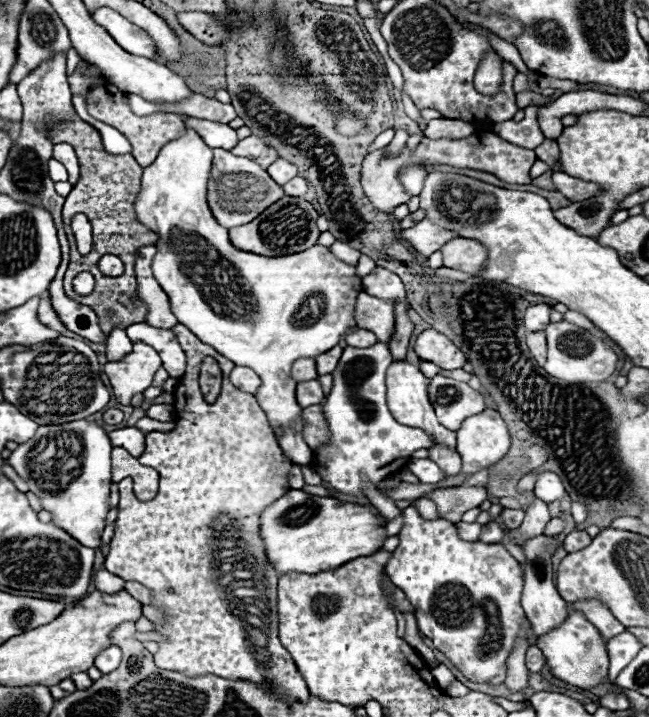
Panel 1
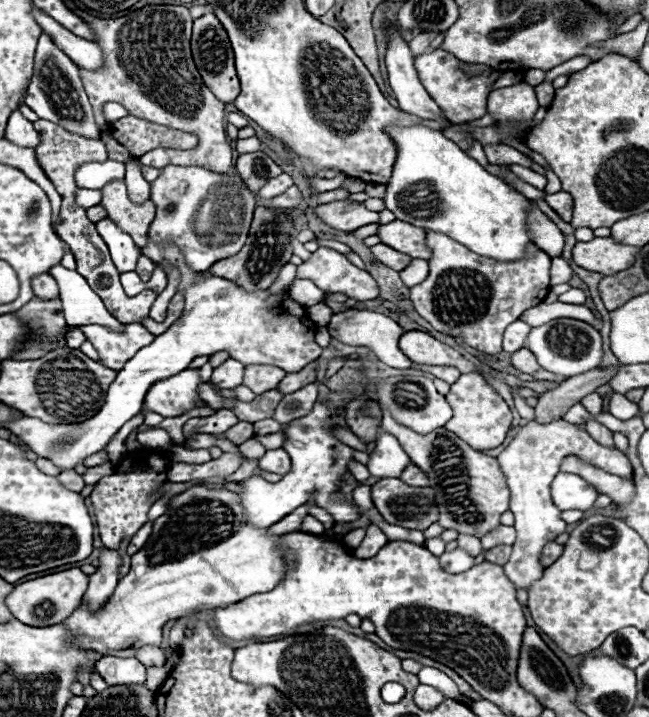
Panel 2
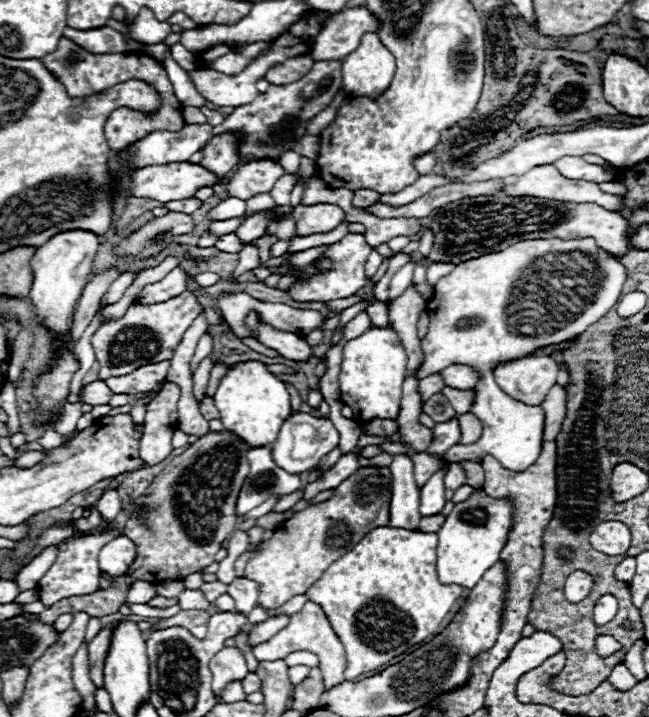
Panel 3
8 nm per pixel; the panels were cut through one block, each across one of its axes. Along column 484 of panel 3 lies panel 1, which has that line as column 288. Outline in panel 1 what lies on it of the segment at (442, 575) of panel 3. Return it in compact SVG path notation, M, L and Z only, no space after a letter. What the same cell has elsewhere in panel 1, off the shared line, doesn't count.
M290 490L274 504L270 504L262 512L262 538L266 544L266 554L274 564L278 576L286 572L300 572L300 574L316 574L320 570L338 568L358 556L370 556L378 552L386 542L386 524L388 520L372 506L372 504L358 504L358 502L340 502L330 496L312 496L304 490Z

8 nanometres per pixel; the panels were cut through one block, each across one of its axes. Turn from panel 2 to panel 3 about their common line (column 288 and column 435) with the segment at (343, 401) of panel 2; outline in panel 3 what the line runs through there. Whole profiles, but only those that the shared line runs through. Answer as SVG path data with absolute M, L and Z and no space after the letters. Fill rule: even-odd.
M450 418L448 422L436 422L432 428L432 442L430 448L426 448L428 454L446 454L454 444L460 444L460 424L458 418ZM450 464L440 468L436 474L432 474L430 479L420 490L420 514L422 516L432 516L442 512L446 500L444 500L444 476L448 472Z

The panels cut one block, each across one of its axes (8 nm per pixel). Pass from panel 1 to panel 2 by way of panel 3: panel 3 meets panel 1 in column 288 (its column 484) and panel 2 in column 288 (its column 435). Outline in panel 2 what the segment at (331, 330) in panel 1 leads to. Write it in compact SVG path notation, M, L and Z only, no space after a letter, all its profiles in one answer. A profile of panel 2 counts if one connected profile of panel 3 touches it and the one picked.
M148 242L148 246L142 248L142 254L152 258L158 266L162 266L162 260L166 258L182 270L182 282L178 286L186 300L182 316L164 334L156 336L150 346L144 346L126 362L116 380L110 384L106 402L94 418L80 424L46 424L38 418L4 422L4 428L22 438L32 452L42 458L50 458L62 470L70 470L76 464L82 464L86 456L100 452L122 428L122 424L142 410L146 390L150 390L154 382L186 370L198 356L212 356L226 350L230 358L242 362L244 366L270 364L282 368L284 372L298 372L318 360L322 352L322 348L314 342L316 324L306 316L306 308L288 296L288 288L280 294L270 294L268 290L246 292L224 278L202 278L200 272L192 272L182 262L182 254L172 244L156 246L154 242Z

